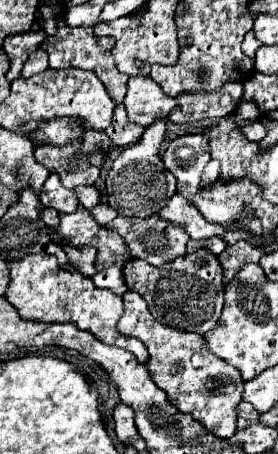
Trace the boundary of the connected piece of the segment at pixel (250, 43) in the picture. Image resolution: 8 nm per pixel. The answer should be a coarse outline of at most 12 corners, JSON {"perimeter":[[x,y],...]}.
{"perimeter":[[249,31],[243,39],[243,53],[255,57],[261,43]]}

